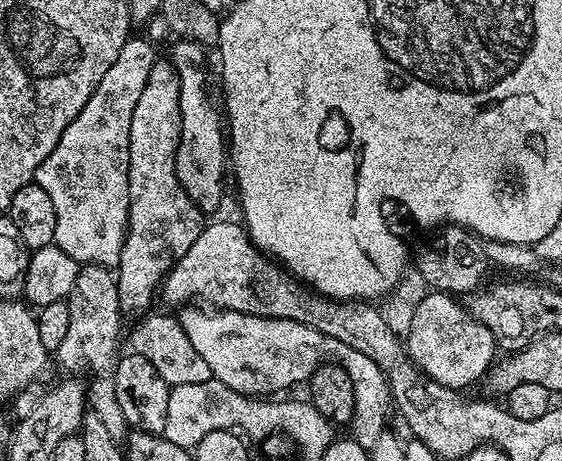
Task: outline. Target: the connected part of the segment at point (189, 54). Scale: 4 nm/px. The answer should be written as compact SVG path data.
M180 39L175 42L170 60L180 75L180 150L176 152L176 174L186 195L208 215L220 205L224 197L224 173L226 177L226 129L221 114L208 98L208 77L204 74L205 46L199 41Z

